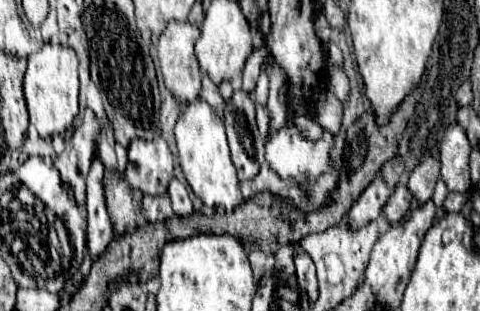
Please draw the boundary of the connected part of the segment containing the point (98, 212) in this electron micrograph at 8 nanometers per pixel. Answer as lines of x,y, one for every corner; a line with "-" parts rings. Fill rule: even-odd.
94,155
90,173
88,173
88,193
86,193
86,215
88,215
88,249
94,259
98,259
108,243
112,241
112,223
104,207
104,163
100,155

